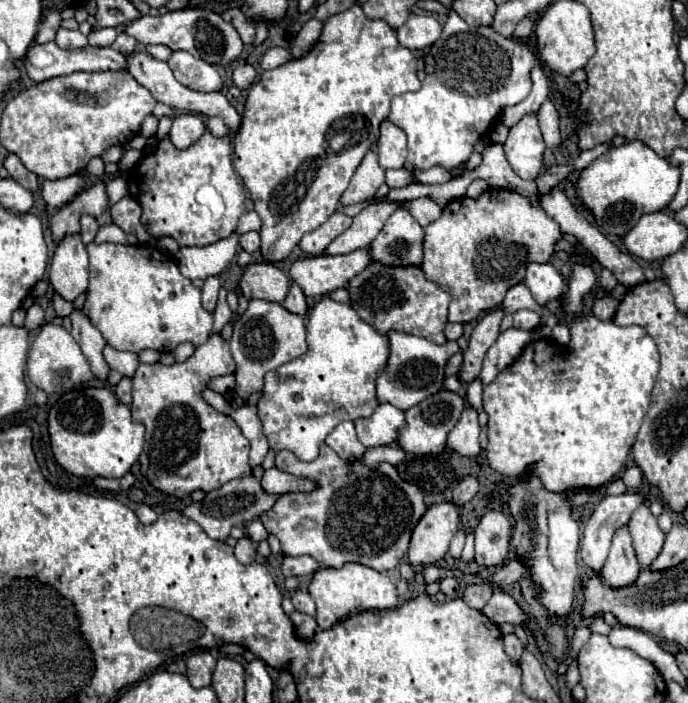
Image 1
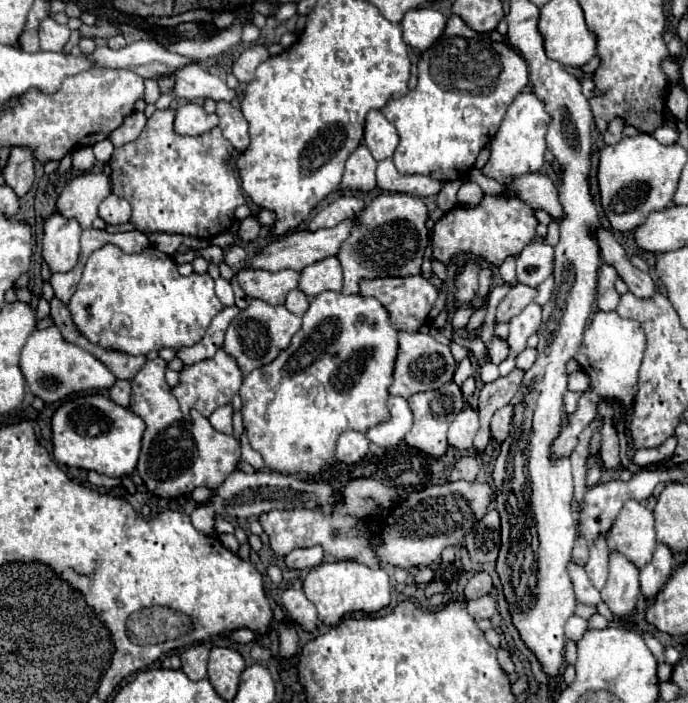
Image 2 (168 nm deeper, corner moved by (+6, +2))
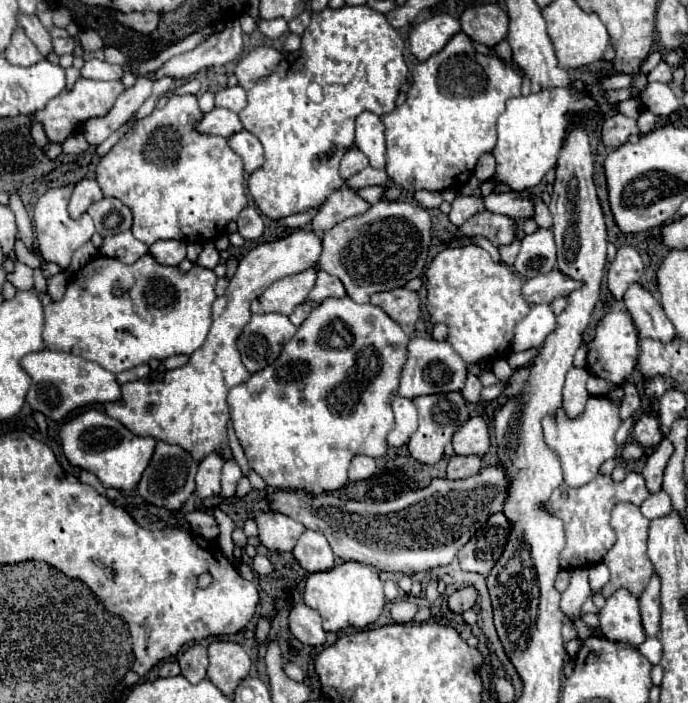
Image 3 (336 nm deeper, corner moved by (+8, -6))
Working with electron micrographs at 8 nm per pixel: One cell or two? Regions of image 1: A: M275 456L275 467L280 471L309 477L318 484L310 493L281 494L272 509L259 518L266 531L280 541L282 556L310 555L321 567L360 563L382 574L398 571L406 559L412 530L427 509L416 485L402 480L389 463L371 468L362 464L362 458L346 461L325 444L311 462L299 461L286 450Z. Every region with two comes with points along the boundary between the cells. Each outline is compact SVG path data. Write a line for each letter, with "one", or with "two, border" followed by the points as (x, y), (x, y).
A: one

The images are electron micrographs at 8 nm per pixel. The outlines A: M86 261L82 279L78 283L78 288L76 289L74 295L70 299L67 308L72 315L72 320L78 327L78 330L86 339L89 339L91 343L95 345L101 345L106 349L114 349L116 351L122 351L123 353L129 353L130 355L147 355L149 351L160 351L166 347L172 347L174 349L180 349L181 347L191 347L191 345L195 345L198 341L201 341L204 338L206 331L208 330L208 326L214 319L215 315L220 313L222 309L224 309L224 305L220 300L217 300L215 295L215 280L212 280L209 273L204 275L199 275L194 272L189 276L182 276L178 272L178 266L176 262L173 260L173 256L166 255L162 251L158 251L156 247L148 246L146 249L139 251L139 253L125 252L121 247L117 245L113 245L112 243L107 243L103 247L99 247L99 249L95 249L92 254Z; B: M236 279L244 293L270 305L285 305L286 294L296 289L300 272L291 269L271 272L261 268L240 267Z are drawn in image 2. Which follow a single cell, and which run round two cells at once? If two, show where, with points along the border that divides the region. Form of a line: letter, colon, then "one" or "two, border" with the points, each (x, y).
A: one
B: one

